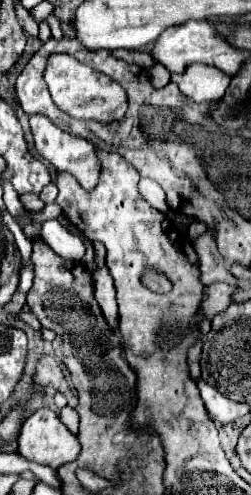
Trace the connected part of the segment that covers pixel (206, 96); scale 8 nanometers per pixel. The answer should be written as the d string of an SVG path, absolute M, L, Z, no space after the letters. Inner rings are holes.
M192 63L184 69L184 73L172 75L172 81L180 87L184 95L194 99L196 103L202 103L224 97L230 85L230 75L212 65Z

